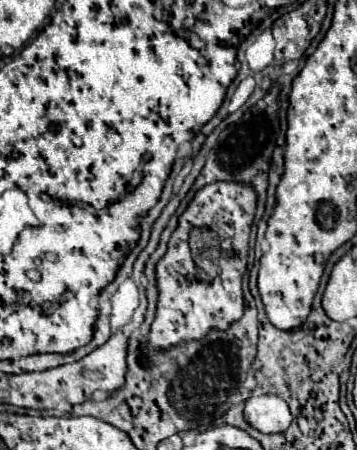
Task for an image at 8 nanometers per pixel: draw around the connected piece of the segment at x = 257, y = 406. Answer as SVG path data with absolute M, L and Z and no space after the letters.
M278 395L250 397L244 407L244 417L260 433L282 433L292 423L290 409Z

